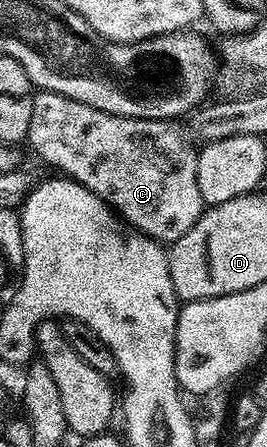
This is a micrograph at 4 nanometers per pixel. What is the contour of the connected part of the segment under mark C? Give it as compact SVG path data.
M38 90L34 93L32 122L28 126L26 140L31 150L48 167L58 171L55 173L92 190L92 194L109 204L134 231L151 236L163 246L169 246L188 234L204 211L200 186L196 182L198 152L193 148L195 145L187 129L178 124L181 123L177 119L149 120L108 114L84 102L76 102L64 94Z

